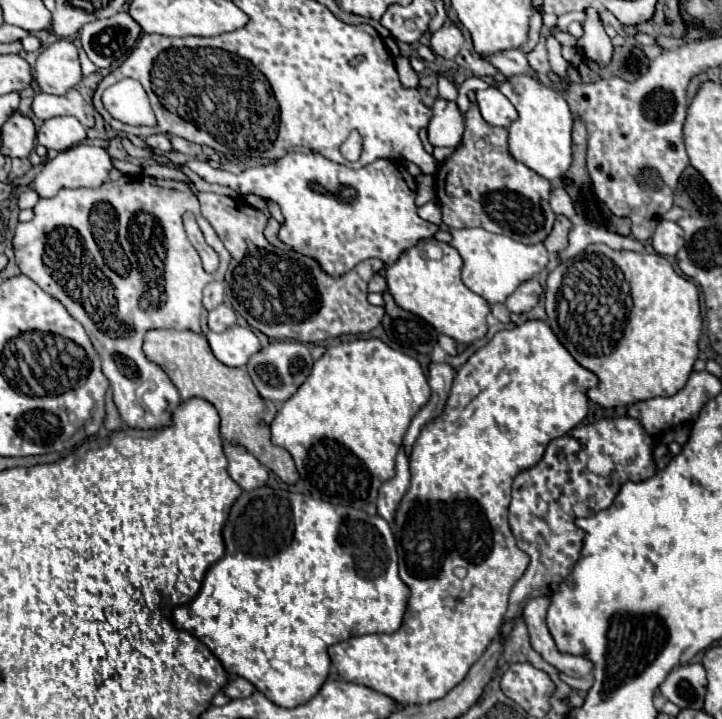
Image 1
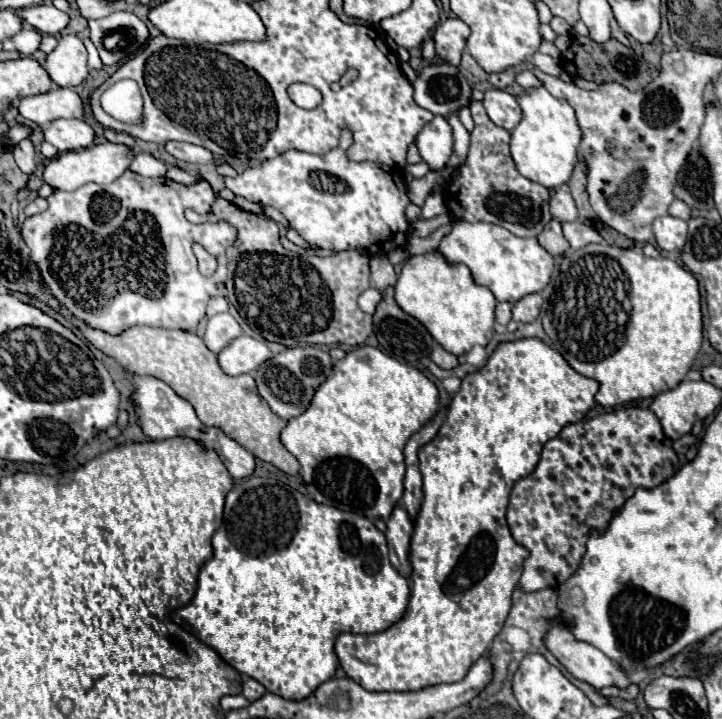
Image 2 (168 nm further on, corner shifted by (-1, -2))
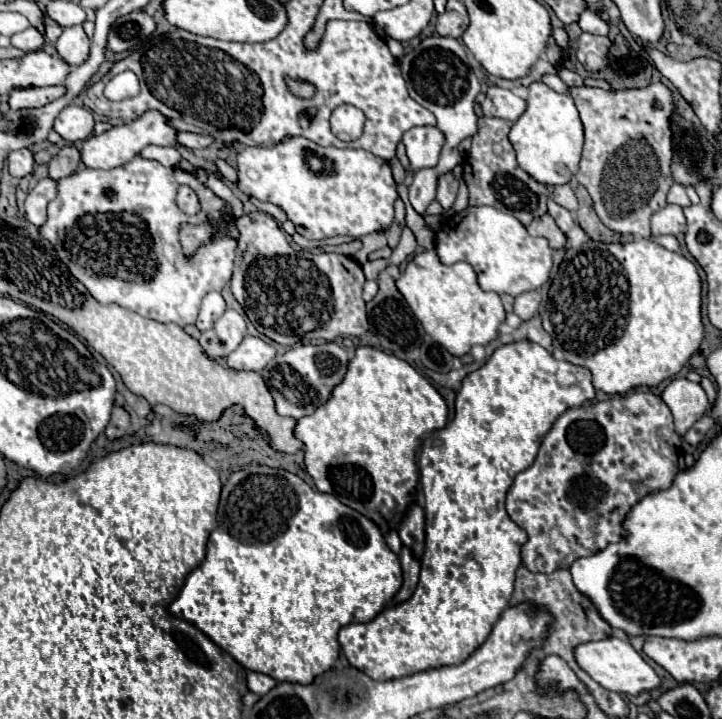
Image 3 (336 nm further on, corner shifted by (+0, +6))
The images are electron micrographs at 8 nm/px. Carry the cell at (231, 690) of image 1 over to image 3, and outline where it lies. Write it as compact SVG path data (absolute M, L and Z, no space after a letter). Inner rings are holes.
M249 673L247 675L247 685L249 685L249 691L253 691L253 693L257 693L257 695L265 695L265 693L269 693L275 685L277 685L277 681L275 679L271 679L269 675L265 675L265 673Z

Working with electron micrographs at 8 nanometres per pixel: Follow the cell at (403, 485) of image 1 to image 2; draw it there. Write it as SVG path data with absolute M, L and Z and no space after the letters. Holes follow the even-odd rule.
M396 505L386 519L386 539L390 547L390 563L404 575L410 575L408 567L408 543L412 537L412 519L402 505Z

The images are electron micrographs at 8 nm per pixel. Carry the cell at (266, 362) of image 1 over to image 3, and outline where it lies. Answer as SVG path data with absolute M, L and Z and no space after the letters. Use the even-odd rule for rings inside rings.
M337 343L323 345L295 345L283 355L277 355L263 371L263 379L275 399L279 415L301 419L315 413L331 397L331 391L343 381L349 367L349 357Z

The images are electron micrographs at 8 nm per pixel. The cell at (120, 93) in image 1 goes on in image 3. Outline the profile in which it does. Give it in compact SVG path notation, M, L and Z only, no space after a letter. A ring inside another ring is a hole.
M123 71L123 73L115 75L105 87L105 95L111 101L129 99L129 97L135 97L137 93L139 93L139 79L131 71Z

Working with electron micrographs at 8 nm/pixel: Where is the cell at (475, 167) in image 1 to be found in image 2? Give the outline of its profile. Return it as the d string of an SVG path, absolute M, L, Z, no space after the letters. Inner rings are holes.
M472 101L470 111L474 119L470 151L466 161L458 167L456 179L452 179L444 189L452 219L468 223L486 221L508 229L516 237L538 237L552 219L548 211L550 191L544 185L534 183L518 173L508 147L510 133L490 121L482 101Z

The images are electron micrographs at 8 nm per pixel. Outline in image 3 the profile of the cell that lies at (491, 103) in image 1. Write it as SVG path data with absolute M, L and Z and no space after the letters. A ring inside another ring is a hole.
M491 85L485 95L487 97L481 103L485 117L499 117L499 119L515 121L525 111L525 101L521 97L513 95L509 89Z

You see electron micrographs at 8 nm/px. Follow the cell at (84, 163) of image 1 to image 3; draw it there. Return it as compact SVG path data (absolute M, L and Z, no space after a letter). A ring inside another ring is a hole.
M155 109L145 111L143 115L139 115L137 119L129 121L129 123L115 125L109 131L105 131L103 135L91 135L83 143L81 161L91 169L113 169L113 167L129 163L147 145L159 145L159 147L175 147L177 145L177 129L171 127L169 119Z

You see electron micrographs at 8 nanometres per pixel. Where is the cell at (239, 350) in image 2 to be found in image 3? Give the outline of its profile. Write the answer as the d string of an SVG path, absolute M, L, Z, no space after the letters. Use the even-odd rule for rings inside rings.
M247 335L237 351L227 357L227 365L239 371L261 371L275 357L275 347L259 337Z

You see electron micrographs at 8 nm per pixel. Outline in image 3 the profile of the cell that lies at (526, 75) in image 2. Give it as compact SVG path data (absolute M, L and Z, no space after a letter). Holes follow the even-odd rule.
M555 73L555 75L545 75L543 77L543 81L549 85L549 87L553 87L557 93L565 93L565 95L569 95L571 91L569 91L569 87L559 79L559 75Z

